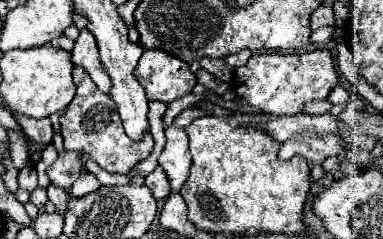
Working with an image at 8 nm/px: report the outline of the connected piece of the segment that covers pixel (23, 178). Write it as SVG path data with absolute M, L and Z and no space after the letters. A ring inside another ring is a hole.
M24 166L18 174L18 186L22 190L28 190L28 192L34 192L38 182L36 182L36 170L32 166Z

